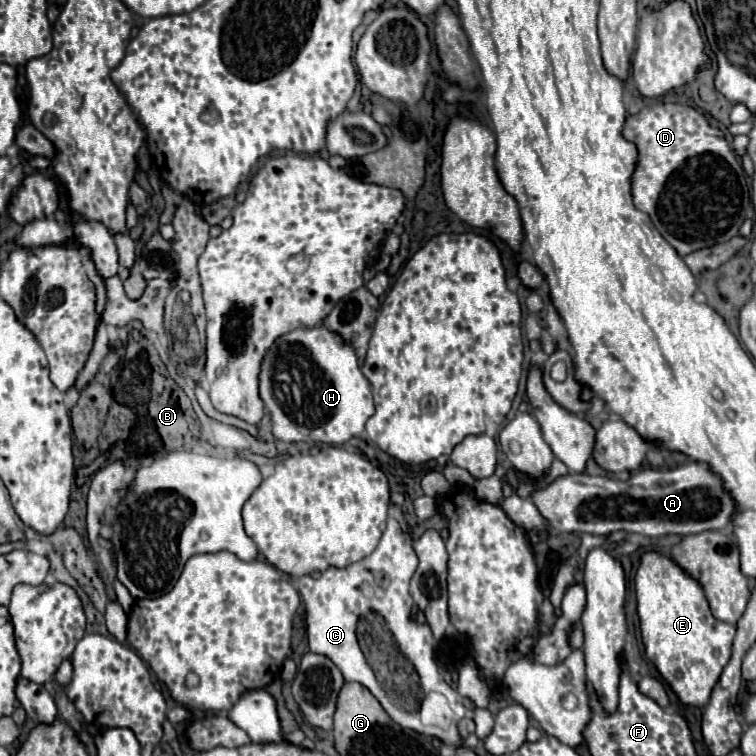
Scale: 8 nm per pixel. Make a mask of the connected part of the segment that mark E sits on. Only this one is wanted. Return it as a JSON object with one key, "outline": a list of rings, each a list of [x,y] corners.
{"outline":[[[661,552],[641,556],[635,572],[635,596],[645,654],[683,704],[705,706],[731,658],[735,626],[713,618],[701,584]]]}

